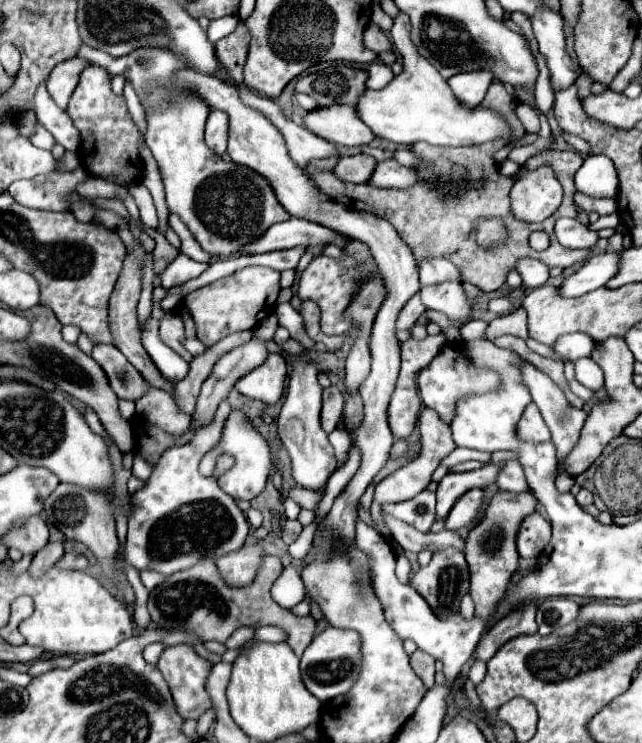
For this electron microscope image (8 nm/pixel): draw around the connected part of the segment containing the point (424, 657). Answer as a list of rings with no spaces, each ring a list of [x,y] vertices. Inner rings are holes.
[[[416,649],[410,655],[410,665],[416,671],[416,675],[426,683],[426,687],[430,689],[434,685],[434,659],[426,651]]]

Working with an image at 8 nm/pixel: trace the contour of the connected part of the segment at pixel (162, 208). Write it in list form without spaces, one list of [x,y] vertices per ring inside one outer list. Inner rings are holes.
[[[144,147],[144,163],[146,163],[146,169],[148,169],[148,175],[144,179],[144,185],[148,187],[148,191],[152,193],[154,197],[154,203],[156,203],[156,209],[158,209],[158,231],[164,235],[166,231],[166,221],[168,221],[168,207],[166,207],[166,201],[164,201],[164,185],[162,185],[162,179],[160,179],[160,173],[158,173],[158,165],[150,153],[148,147]]]

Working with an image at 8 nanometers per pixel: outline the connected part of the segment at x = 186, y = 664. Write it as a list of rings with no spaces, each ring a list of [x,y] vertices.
[[[176,645],[176,647],[166,647],[160,661],[158,661],[158,669],[162,671],[170,693],[174,697],[174,705],[176,711],[180,711],[180,717],[184,719],[198,719],[202,713],[206,713],[212,707],[212,701],[204,689],[206,677],[210,673],[210,663],[206,659],[202,659],[200,655],[194,653],[194,649],[190,645]]]

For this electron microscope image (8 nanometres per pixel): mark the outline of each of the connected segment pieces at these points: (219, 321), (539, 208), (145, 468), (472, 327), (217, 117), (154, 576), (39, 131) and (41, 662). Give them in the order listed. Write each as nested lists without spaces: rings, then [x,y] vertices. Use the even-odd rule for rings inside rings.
[[[244,267],[230,277],[218,279],[180,301],[180,307],[192,315],[198,329],[198,339],[212,347],[220,339],[236,331],[250,331],[264,317],[272,315],[280,291],[280,273],[270,267]]]
[[[540,167],[516,179],[512,191],[512,213],[522,221],[542,223],[563,199],[563,188],[550,167]]]
[[[134,453],[134,467],[132,467],[132,475],[138,477],[140,481],[146,481],[146,479],[150,477],[150,473],[152,473],[152,467],[150,467],[150,465],[140,457],[140,455]]]
[[[472,320],[461,328],[461,336],[464,341],[483,339],[488,323],[482,320]]]
[[[214,109],[210,111],[206,121],[204,141],[214,153],[224,155],[228,143],[228,115],[224,115],[224,111],[214,111]]]
[[[140,571],[140,579],[142,579],[144,587],[146,587],[148,591],[152,591],[156,585],[160,585],[160,583],[164,581],[164,575],[160,575],[160,573],[156,573],[156,571]]]
[[[36,123],[36,129],[34,129],[34,135],[30,137],[30,143],[36,145],[36,147],[40,147],[40,149],[48,149],[48,151],[50,151],[56,141],[52,139],[52,135],[48,135],[48,131],[44,131],[44,129]]]
[[[36,659],[34,663],[32,663],[32,667],[30,667],[30,675],[32,677],[36,677],[36,675],[40,675],[40,673],[44,673],[44,671],[50,671],[50,669],[54,669],[56,667],[56,663],[52,663],[52,661],[48,661],[48,659]]]

